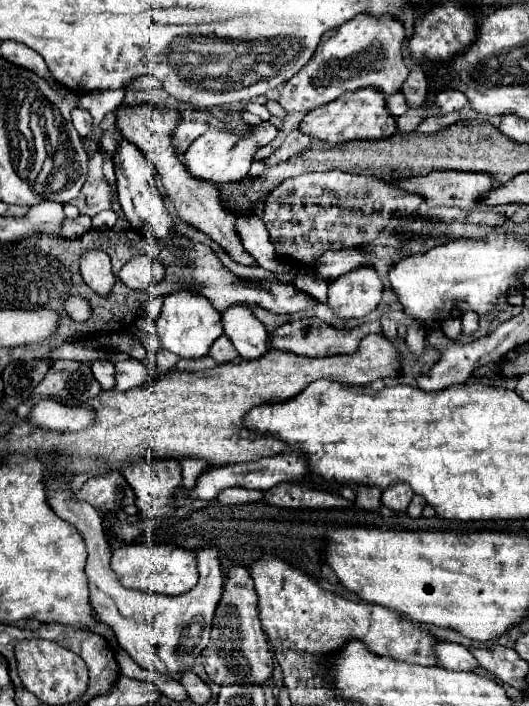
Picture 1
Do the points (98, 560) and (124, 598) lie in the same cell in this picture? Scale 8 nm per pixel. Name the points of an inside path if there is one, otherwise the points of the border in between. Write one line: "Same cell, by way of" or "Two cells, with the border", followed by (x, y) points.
Same cell, by way of (105, 581)

